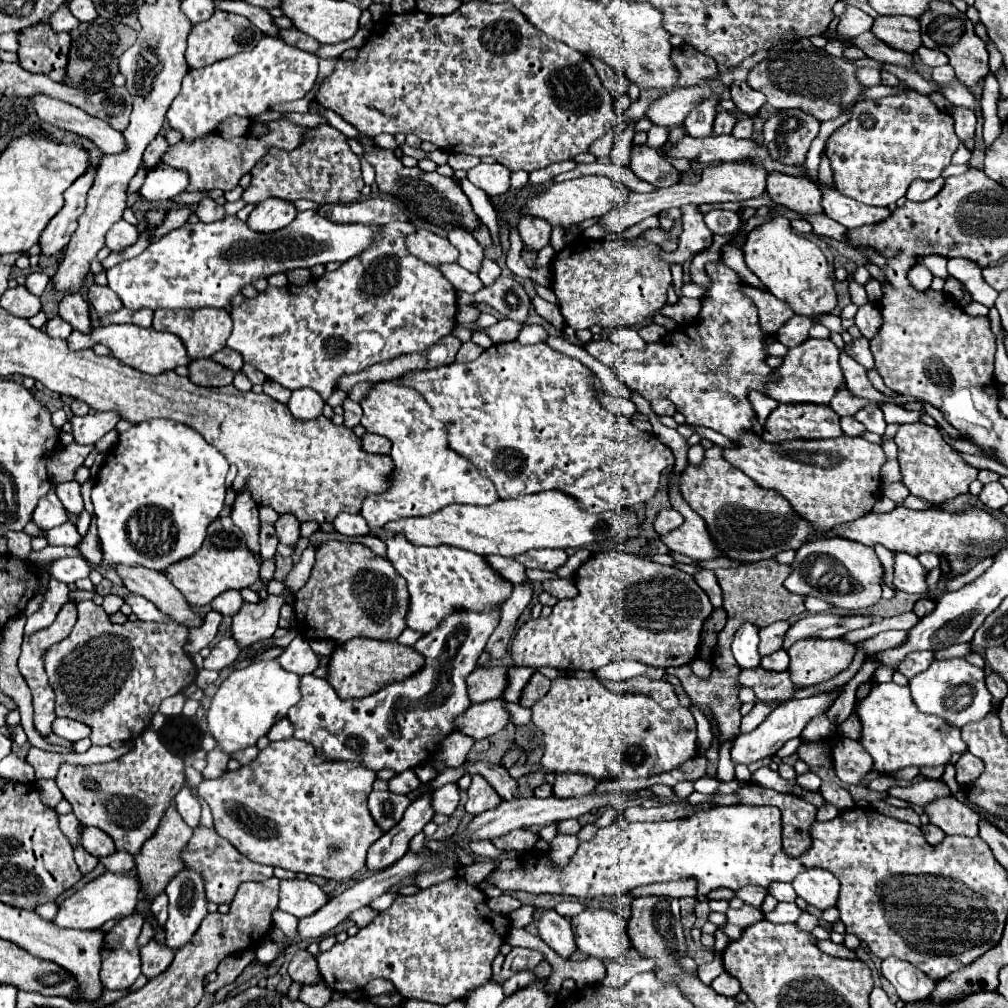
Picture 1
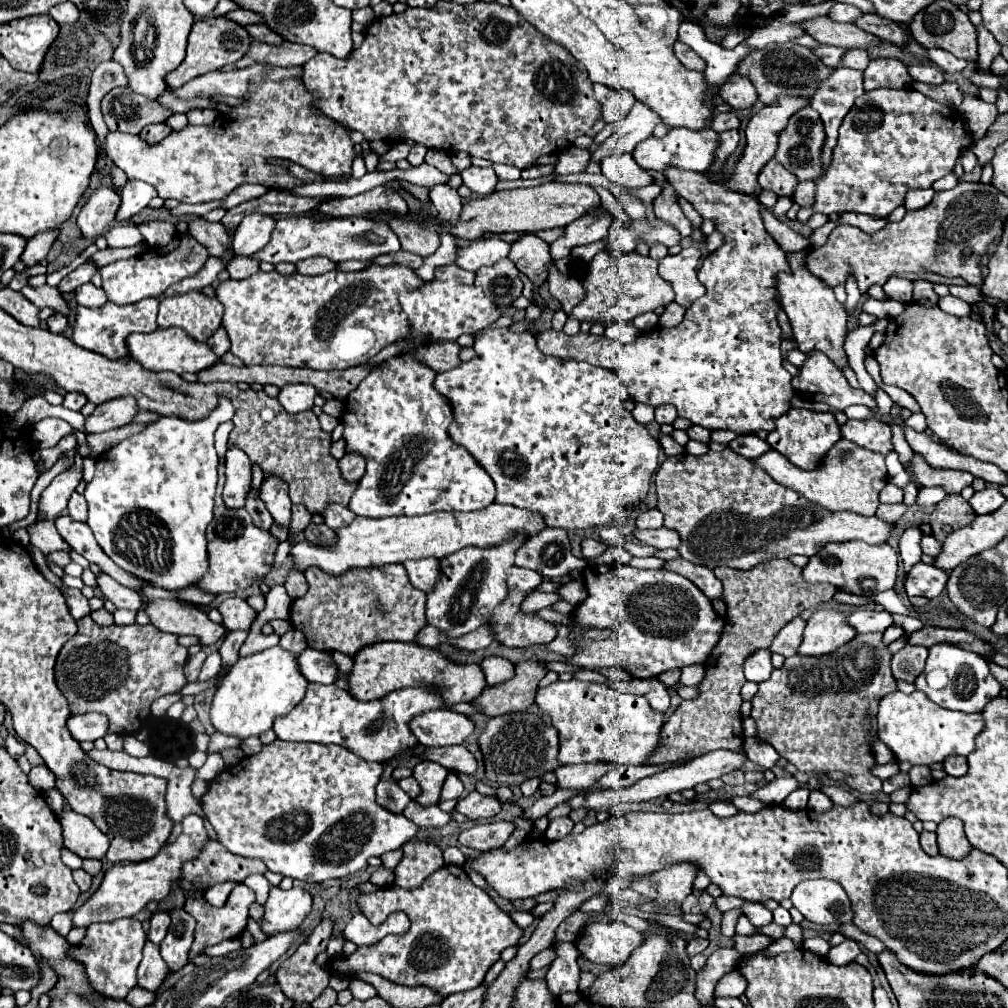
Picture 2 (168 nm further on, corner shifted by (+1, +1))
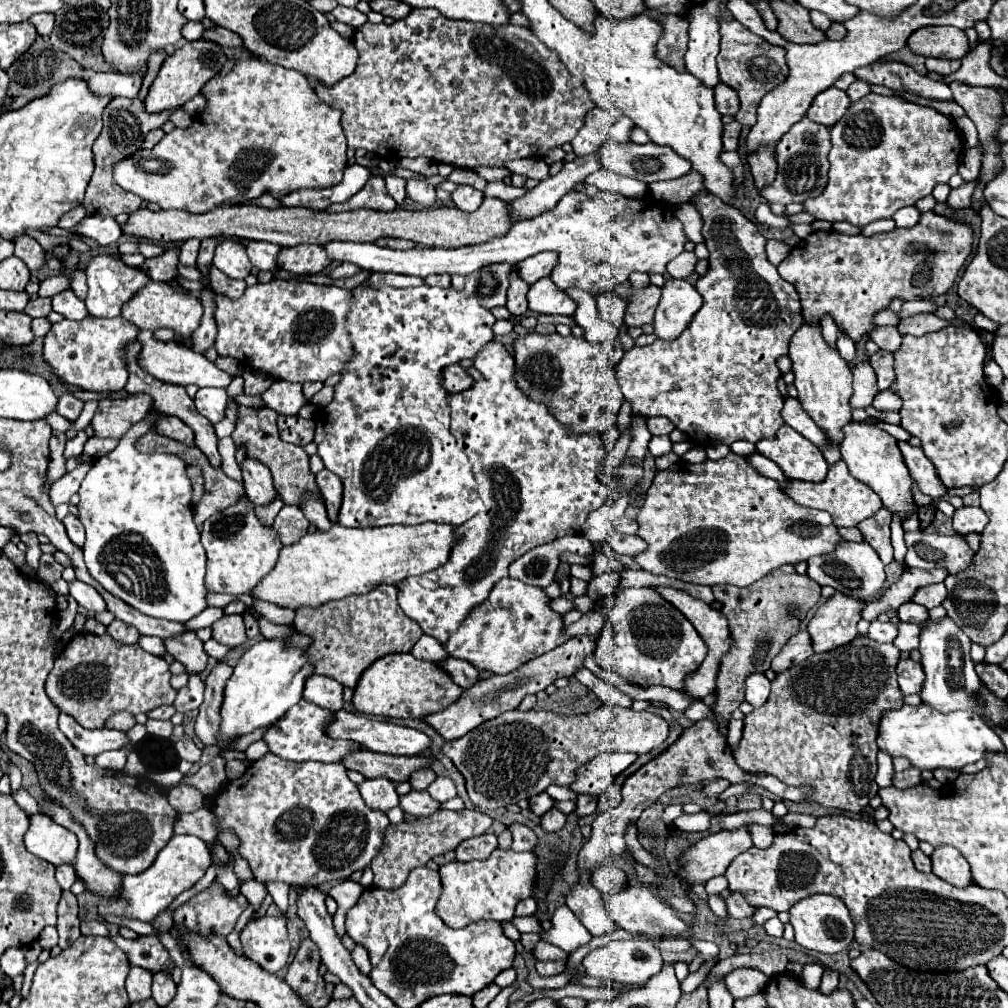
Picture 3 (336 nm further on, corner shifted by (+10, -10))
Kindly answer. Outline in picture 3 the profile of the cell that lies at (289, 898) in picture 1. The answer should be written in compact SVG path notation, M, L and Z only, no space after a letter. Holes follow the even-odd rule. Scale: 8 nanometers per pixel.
M258 917L254 921L248 921L240 933L240 943L242 943L242 955L246 959L256 961L262 969L268 969L270 973L278 973L288 963L290 941L284 917Z

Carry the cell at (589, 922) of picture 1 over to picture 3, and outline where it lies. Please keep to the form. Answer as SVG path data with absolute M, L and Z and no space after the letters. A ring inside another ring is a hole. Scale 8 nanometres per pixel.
M626 939L626 941L610 941L608 945L590 951L582 965L586 967L586 973L592 977L616 981L620 985L644 985L652 975L656 975L664 961L660 951L652 945L652 941L646 939Z

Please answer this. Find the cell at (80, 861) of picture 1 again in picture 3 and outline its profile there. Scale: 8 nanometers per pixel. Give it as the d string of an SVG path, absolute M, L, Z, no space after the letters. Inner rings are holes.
M70 891L62 893L62 899L58 903L58 947L68 949L78 937L80 937L80 919L78 919L78 903L76 895Z

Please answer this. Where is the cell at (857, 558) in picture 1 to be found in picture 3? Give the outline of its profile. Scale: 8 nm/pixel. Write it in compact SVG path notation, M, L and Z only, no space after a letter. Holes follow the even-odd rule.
M842 541L836 545L836 549L828 555L818 555L814 559L808 559L808 577L814 579L820 585L830 585L844 595L850 595L854 599L862 599L864 603L872 601L878 597L886 573L884 573L884 563L880 561L878 553L868 543L852 543L852 541Z

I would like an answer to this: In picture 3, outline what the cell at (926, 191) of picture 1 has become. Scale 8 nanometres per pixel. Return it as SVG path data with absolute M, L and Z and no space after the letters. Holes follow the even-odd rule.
M902 207L894 213L896 227L914 227L920 219L920 211L916 207Z

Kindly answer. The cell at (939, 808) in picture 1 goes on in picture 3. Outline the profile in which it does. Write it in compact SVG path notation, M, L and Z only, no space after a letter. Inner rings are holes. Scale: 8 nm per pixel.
M940 847L934 851L932 873L954 887L968 887L972 883L970 865L954 847Z

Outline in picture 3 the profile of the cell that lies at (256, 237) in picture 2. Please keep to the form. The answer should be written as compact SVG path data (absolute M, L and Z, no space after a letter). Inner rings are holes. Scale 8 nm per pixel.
M222 239L214 251L212 265L230 279L246 279L250 275L250 261L244 253L244 243L236 239Z

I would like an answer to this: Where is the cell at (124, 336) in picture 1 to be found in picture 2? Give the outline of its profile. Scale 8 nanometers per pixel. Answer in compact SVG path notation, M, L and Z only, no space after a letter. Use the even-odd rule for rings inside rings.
M157 328L151 334L129 334L127 348L129 348L129 356L137 360L145 370L151 370L151 372L161 372L161 370L169 370L175 374L201 372L219 360L209 350L207 344L191 340L191 336L187 336L181 328L167 328L167 330Z

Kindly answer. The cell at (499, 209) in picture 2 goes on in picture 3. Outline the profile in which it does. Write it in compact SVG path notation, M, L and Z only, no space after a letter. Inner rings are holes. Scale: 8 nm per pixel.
M484 199L482 205L474 213L460 211L458 207L434 207L422 211L374 211L374 209L354 209L344 213L328 213L314 211L308 207L280 207L266 209L256 205L234 205L234 207L216 207L204 215L192 215L186 211L150 211L138 209L130 213L128 221L122 225L124 235L144 237L160 243L184 243L192 237L208 239L208 237L228 237L228 239L244 239L244 241L268 241L280 247L300 245L300 243L316 243L326 245L330 241L352 241L352 243L374 243L380 237L398 237L408 239L424 247L462 247L486 243L492 237L504 235L512 227L510 207L500 199Z

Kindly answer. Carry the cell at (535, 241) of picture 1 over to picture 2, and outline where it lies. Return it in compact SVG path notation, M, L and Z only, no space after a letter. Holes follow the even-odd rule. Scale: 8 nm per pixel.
M525 232L519 240L511 242L509 260L517 266L517 270L527 274L535 286L539 286L547 280L547 264L551 262L549 244L537 234Z

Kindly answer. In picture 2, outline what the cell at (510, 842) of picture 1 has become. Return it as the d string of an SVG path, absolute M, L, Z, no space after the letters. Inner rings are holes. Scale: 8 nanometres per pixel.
M479 822L473 828L467 828L459 834L459 844L471 846L481 852L495 850L509 840L513 830L513 822Z

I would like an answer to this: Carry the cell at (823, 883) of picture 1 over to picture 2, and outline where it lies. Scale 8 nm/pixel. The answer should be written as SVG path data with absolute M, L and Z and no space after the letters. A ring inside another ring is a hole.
M803 880L795 886L791 902L807 920L817 924L843 924L853 918L845 890L831 880Z

